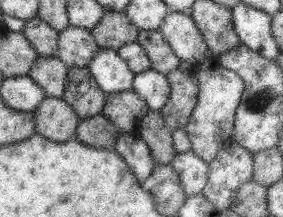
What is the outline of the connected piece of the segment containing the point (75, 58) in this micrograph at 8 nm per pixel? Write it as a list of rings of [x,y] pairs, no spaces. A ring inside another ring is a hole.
[[[69,25],[58,32],[56,57],[65,66],[87,66],[99,50],[89,30]]]

